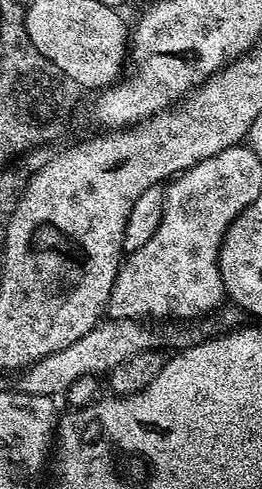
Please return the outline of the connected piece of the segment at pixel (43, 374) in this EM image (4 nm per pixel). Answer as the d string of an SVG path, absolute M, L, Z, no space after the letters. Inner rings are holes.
M233 305L223 306L213 312L212 317L203 318L201 321L174 321L169 324L170 331L165 331L165 326L151 325L149 322L136 319L111 319L100 321L80 341L68 345L68 349L60 349L60 353L52 353L31 367L24 367L17 372L17 390L29 395L49 395L51 397L65 396L66 390L84 374L101 376L109 373L113 367L120 365L120 361L128 361L141 351L156 351L169 348L169 343L174 349L194 347L206 339L215 338L216 333L229 333L243 322L244 312L241 307Z

